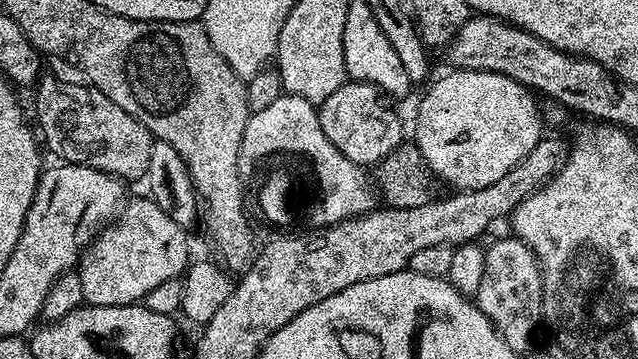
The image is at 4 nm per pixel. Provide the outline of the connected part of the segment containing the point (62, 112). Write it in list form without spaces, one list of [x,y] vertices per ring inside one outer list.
[[[48,71],[41,72],[34,86],[36,92],[36,121],[43,144],[57,153],[61,162],[69,165],[89,165],[125,183],[136,181],[147,174],[153,135],[134,115],[126,115],[118,103],[110,103],[102,91],[87,83],[75,85],[59,81]]]

